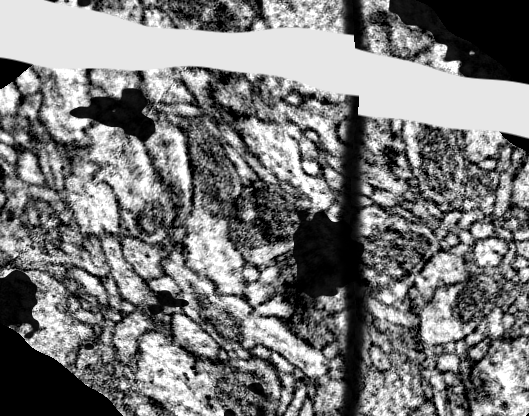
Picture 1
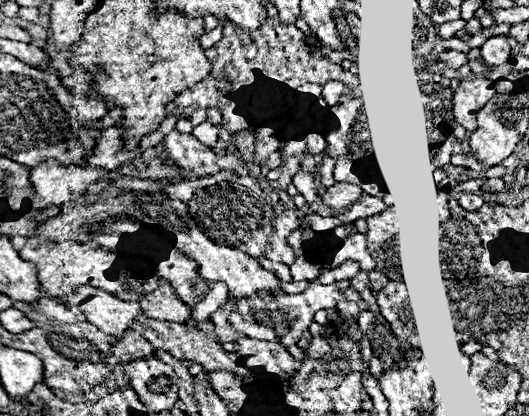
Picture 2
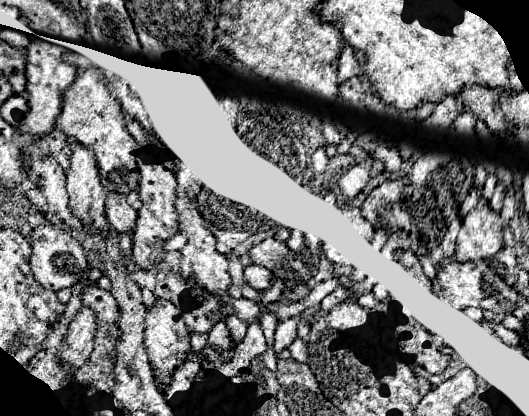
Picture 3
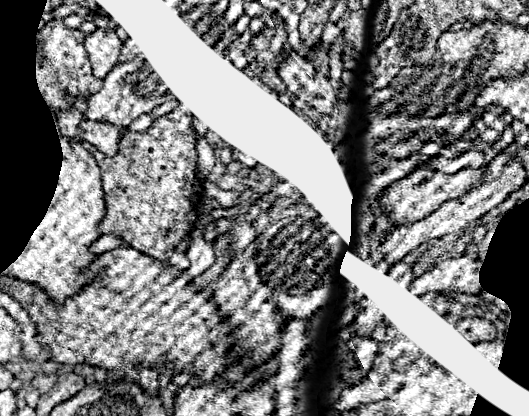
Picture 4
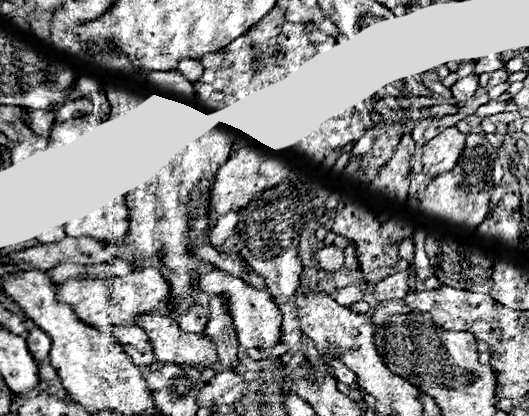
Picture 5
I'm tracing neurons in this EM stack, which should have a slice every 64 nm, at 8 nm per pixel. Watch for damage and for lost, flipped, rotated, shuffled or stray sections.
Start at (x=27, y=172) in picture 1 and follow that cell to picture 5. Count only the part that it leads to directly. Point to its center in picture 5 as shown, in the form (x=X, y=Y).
(x=40, y=345)

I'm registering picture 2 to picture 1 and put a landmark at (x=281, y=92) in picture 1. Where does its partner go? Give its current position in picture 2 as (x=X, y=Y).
(x=157, y=104)

